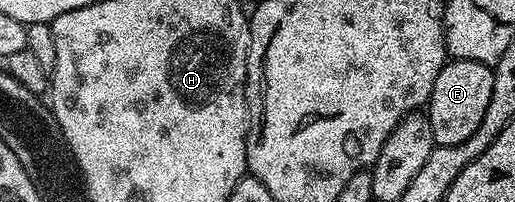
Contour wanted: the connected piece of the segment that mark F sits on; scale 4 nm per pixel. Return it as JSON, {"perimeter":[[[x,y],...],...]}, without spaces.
{"perimeter":[[[449,59],[438,70],[438,78],[434,78],[434,90],[426,105],[426,115],[430,122],[430,130],[434,130],[434,142],[442,146],[458,146],[458,142],[466,142],[478,130],[482,118],[486,114],[486,106],[490,106],[490,94],[494,94],[494,71],[489,65],[469,60]]]}

